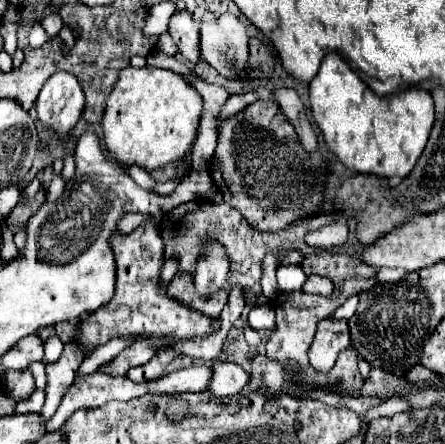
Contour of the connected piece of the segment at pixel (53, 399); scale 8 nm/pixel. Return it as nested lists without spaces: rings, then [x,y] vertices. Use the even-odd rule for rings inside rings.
[[[70,342],[64,346],[64,352],[58,362],[46,364],[48,386],[46,386],[46,402],[40,410],[40,416],[50,418],[58,410],[64,394],[74,384],[74,376],[76,376],[78,366],[82,364],[82,360],[84,360],[84,356],[74,348],[74,342]]]

